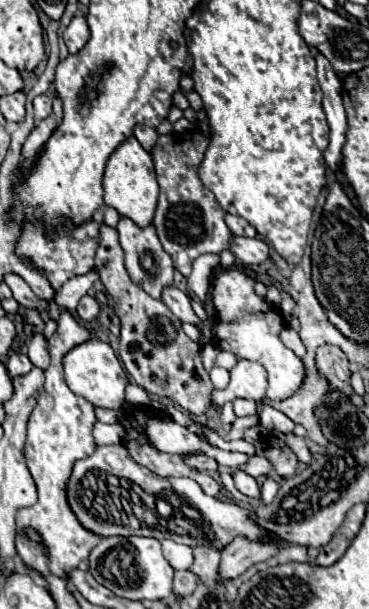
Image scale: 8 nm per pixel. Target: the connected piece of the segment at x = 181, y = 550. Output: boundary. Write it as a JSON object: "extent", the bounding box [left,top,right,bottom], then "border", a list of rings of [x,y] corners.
{"extent":[161,541,193,569],"border":[[[161,541],[163,545],[163,555],[165,559],[175,567],[175,569],[189,569],[193,565],[193,551],[187,545],[179,545],[175,541]]]}

